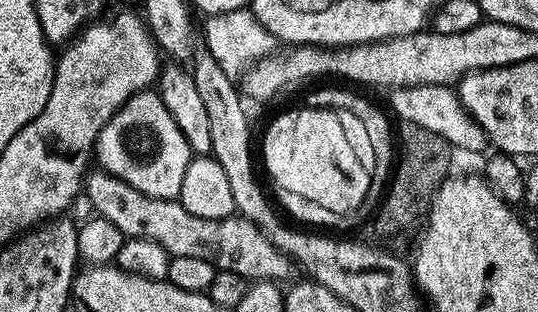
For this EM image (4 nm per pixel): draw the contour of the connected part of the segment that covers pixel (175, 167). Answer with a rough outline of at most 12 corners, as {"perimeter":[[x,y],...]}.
{"perimeter":[[136,92],[102,126],[94,160],[174,200],[194,158],[159,94]]}

